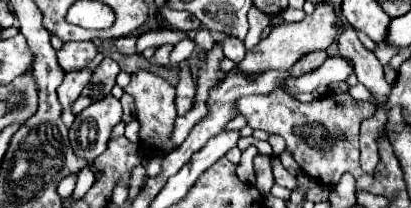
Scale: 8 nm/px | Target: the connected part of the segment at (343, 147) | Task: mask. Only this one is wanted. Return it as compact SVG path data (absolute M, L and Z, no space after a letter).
M275 89L275 93L269 95L241 95L235 109L247 119L249 127L285 137L287 151L299 167L319 183L331 185L331 181L339 181L343 171L359 171L359 125L373 115L375 105L371 101L355 101L349 93L301 103L281 89Z

